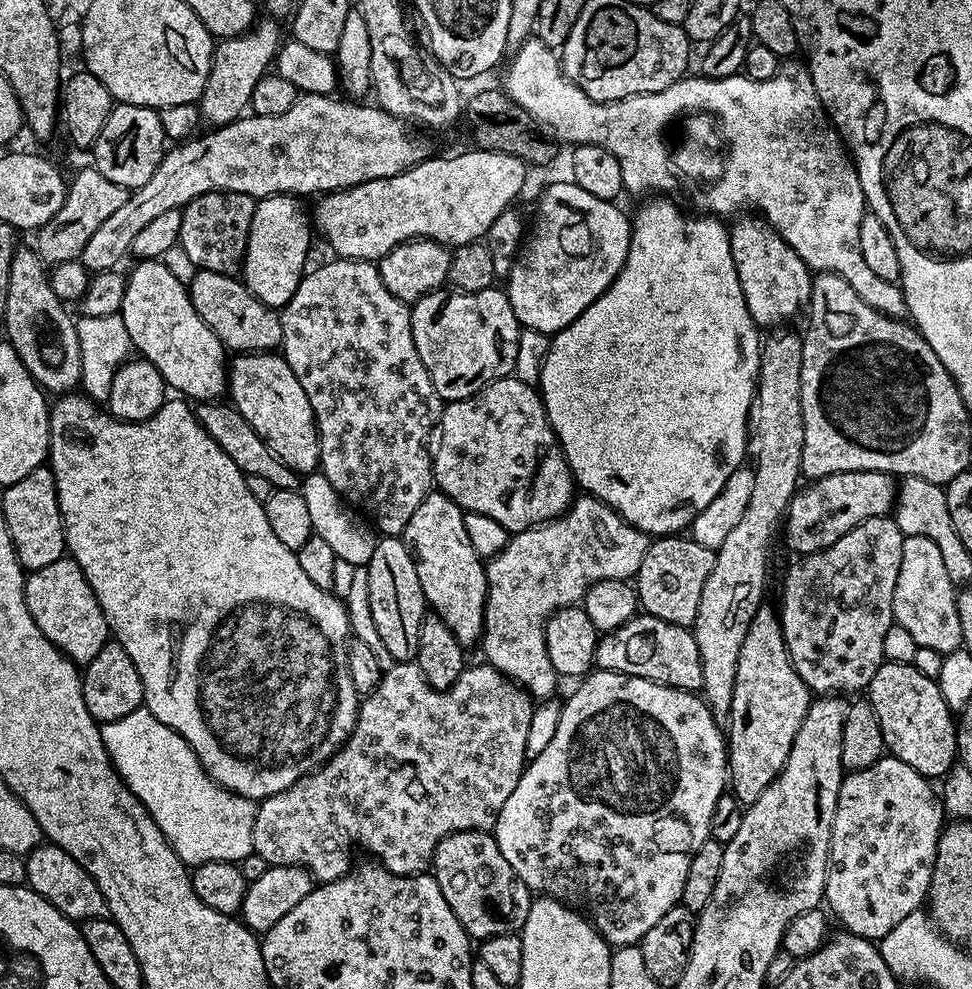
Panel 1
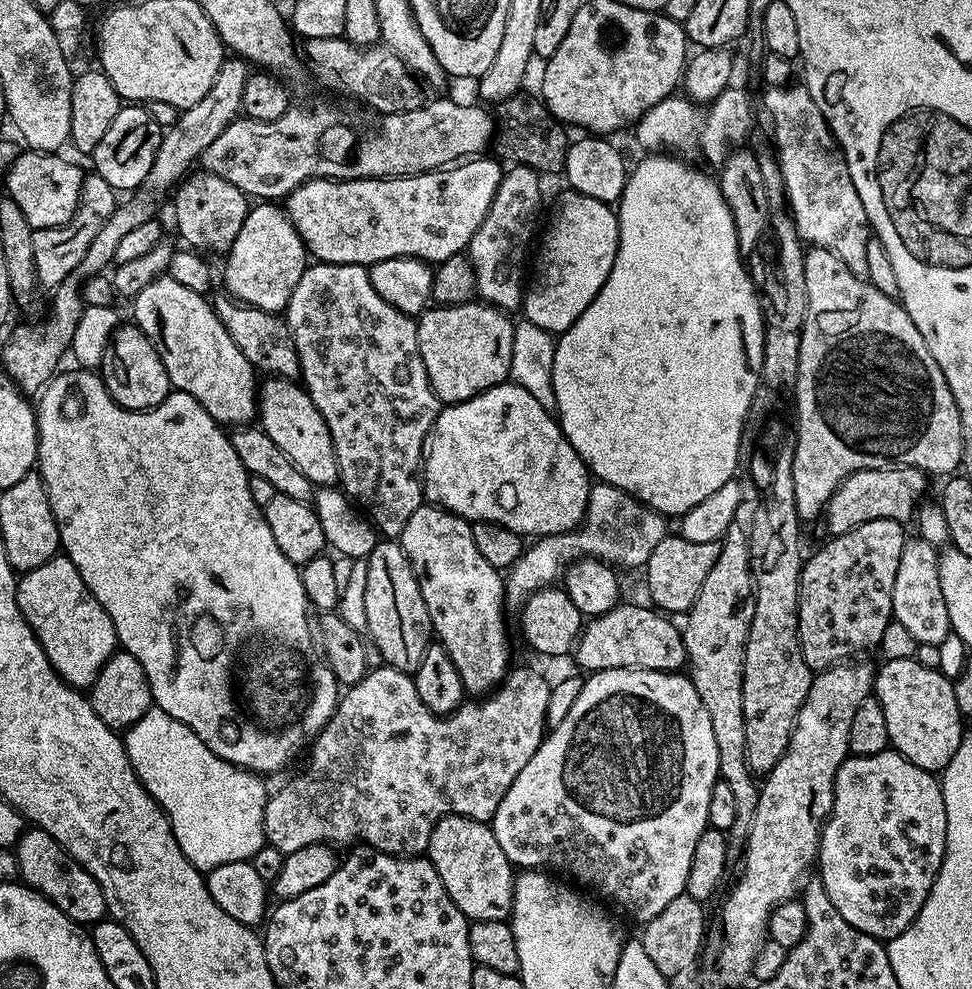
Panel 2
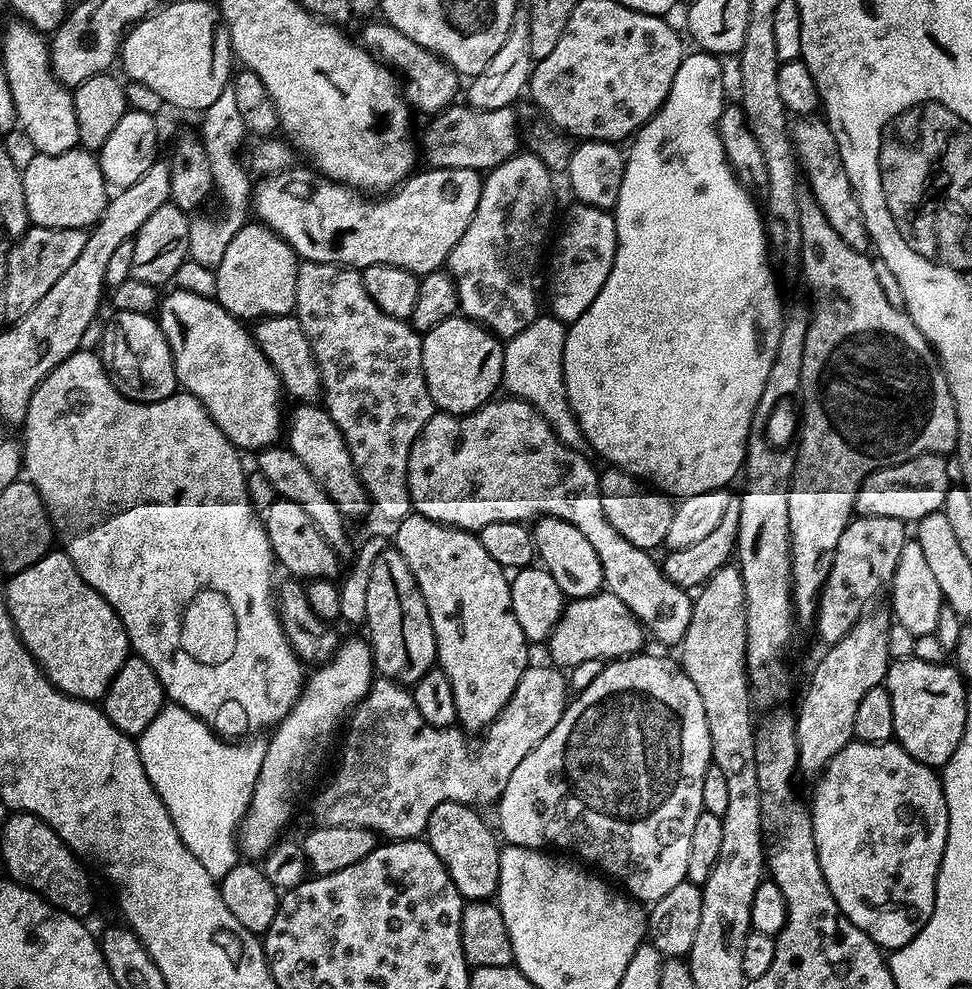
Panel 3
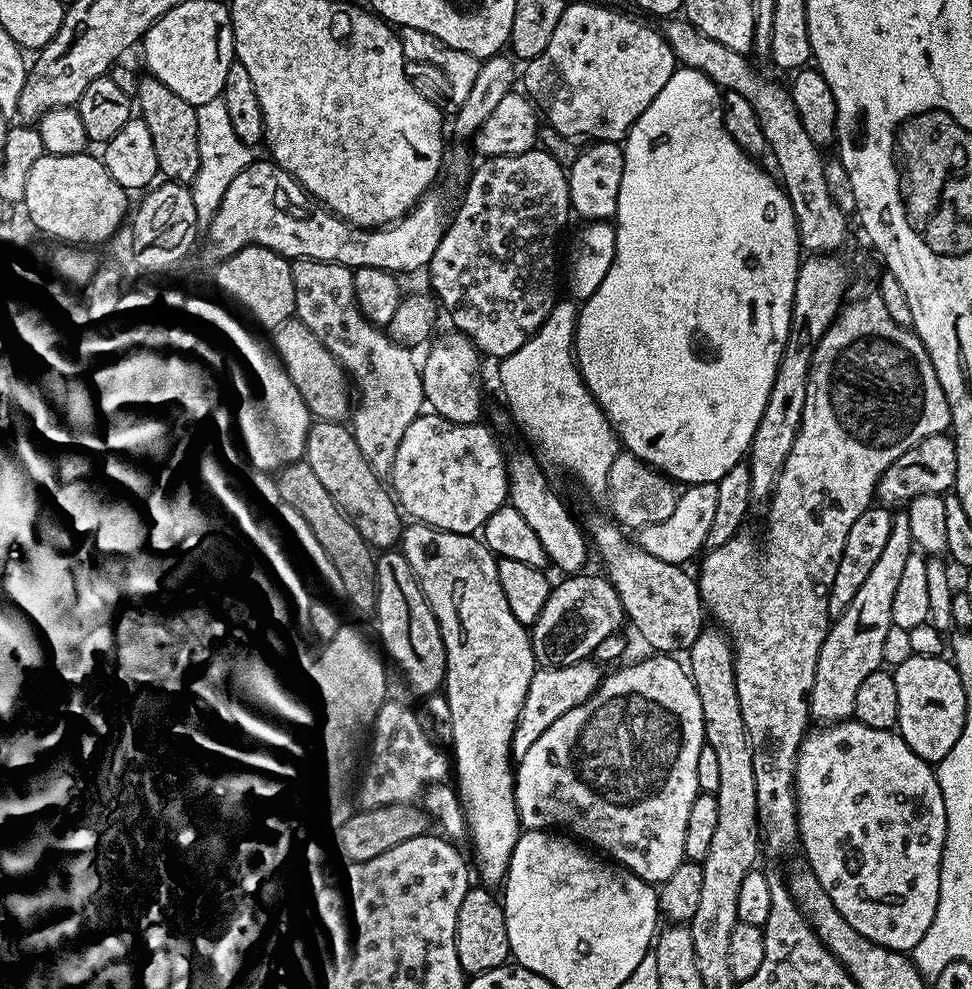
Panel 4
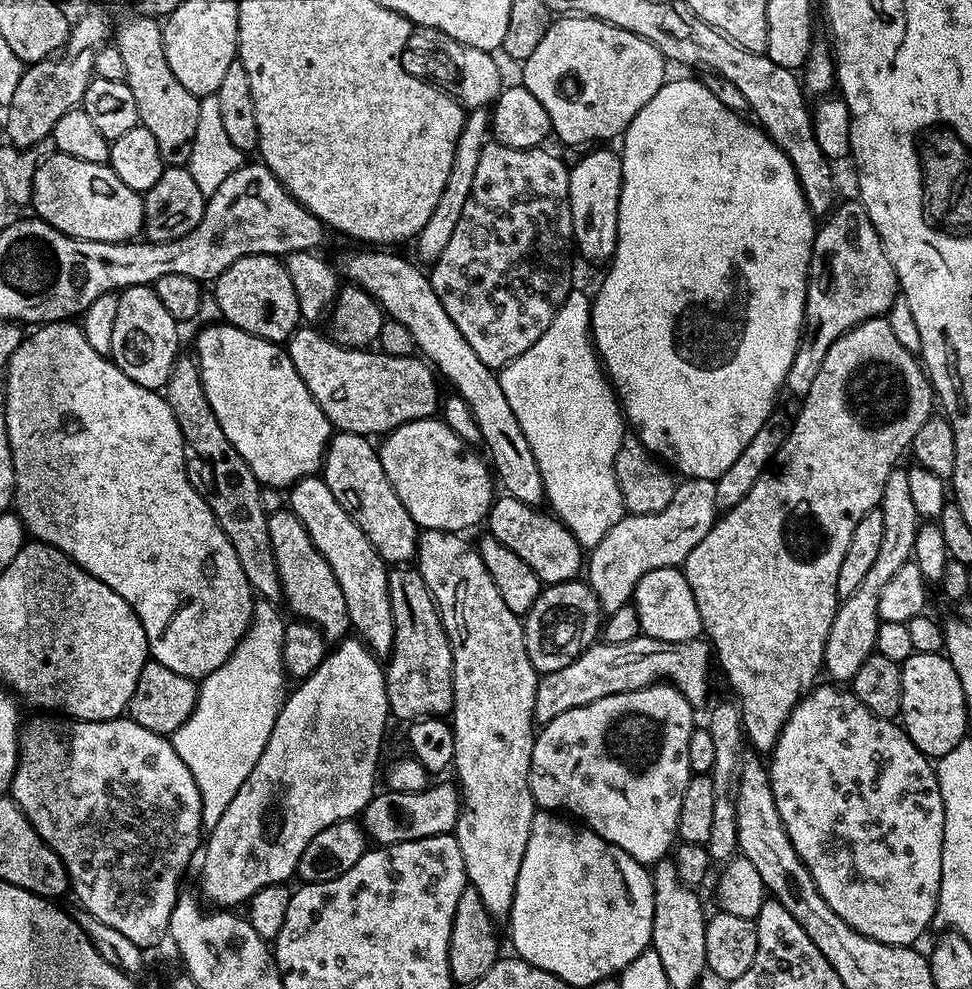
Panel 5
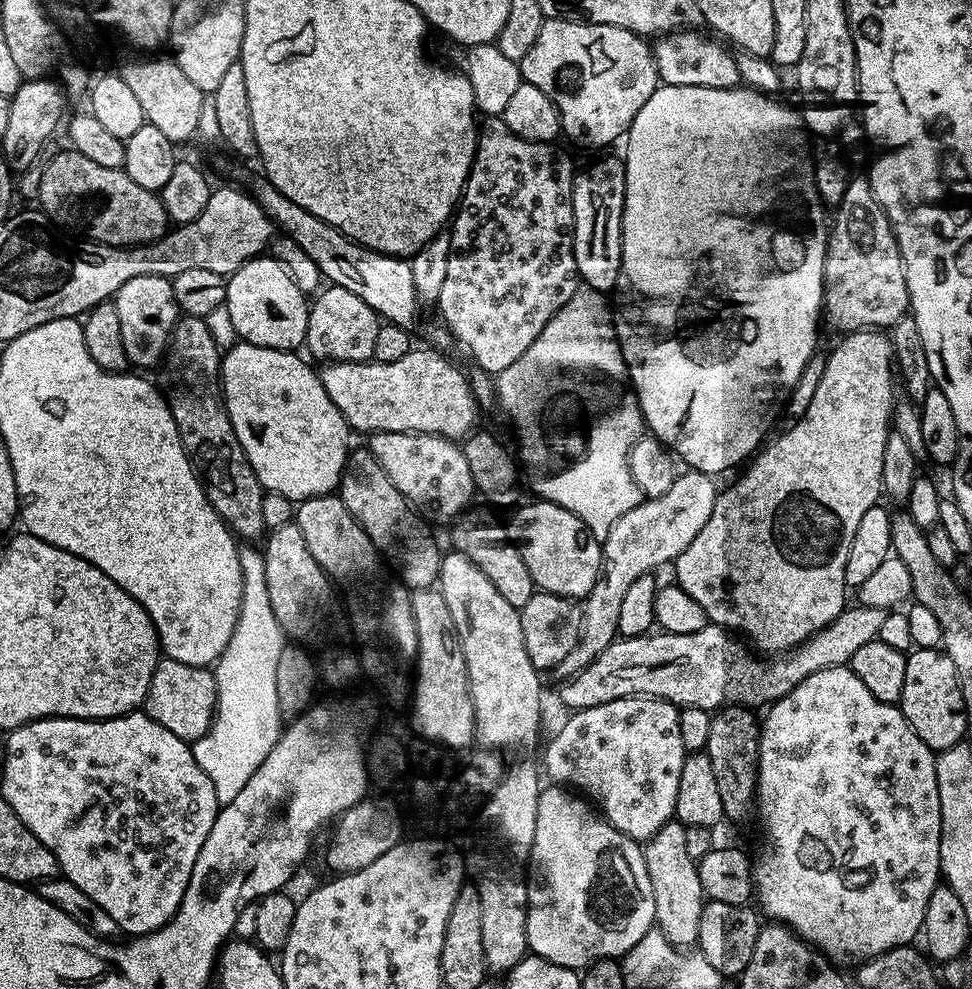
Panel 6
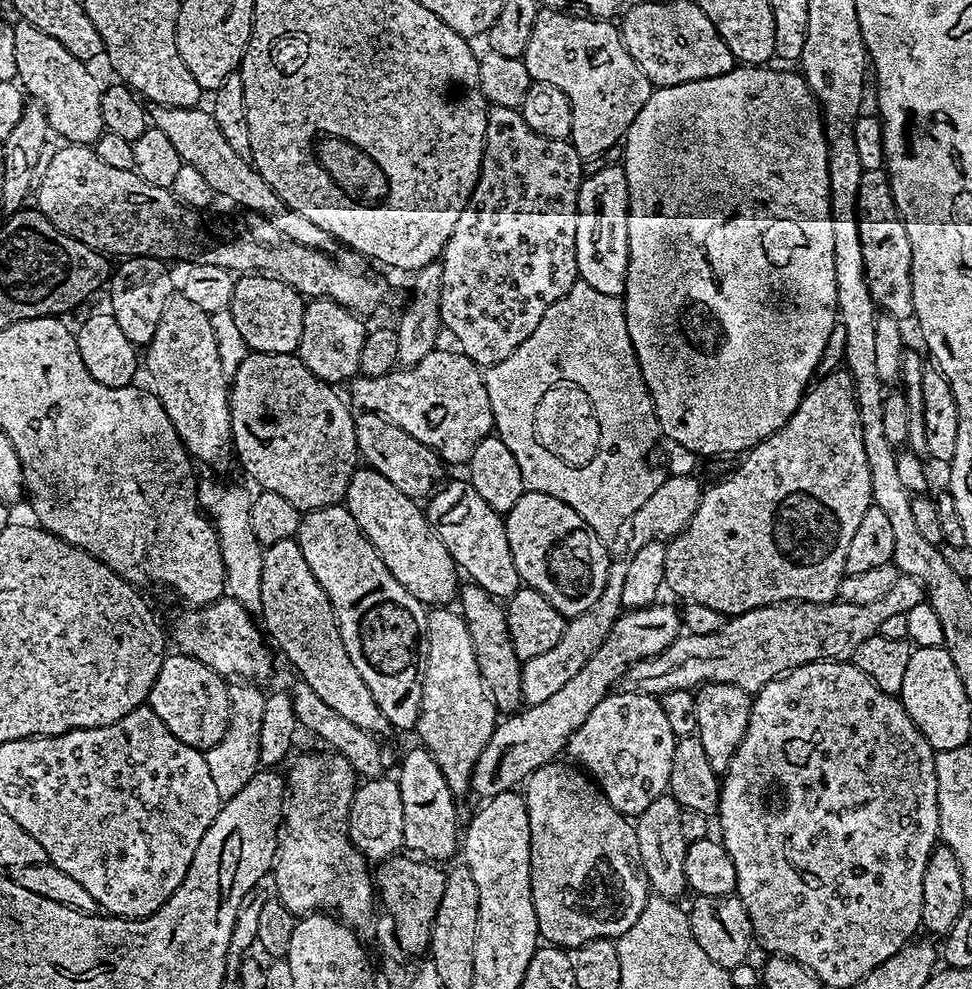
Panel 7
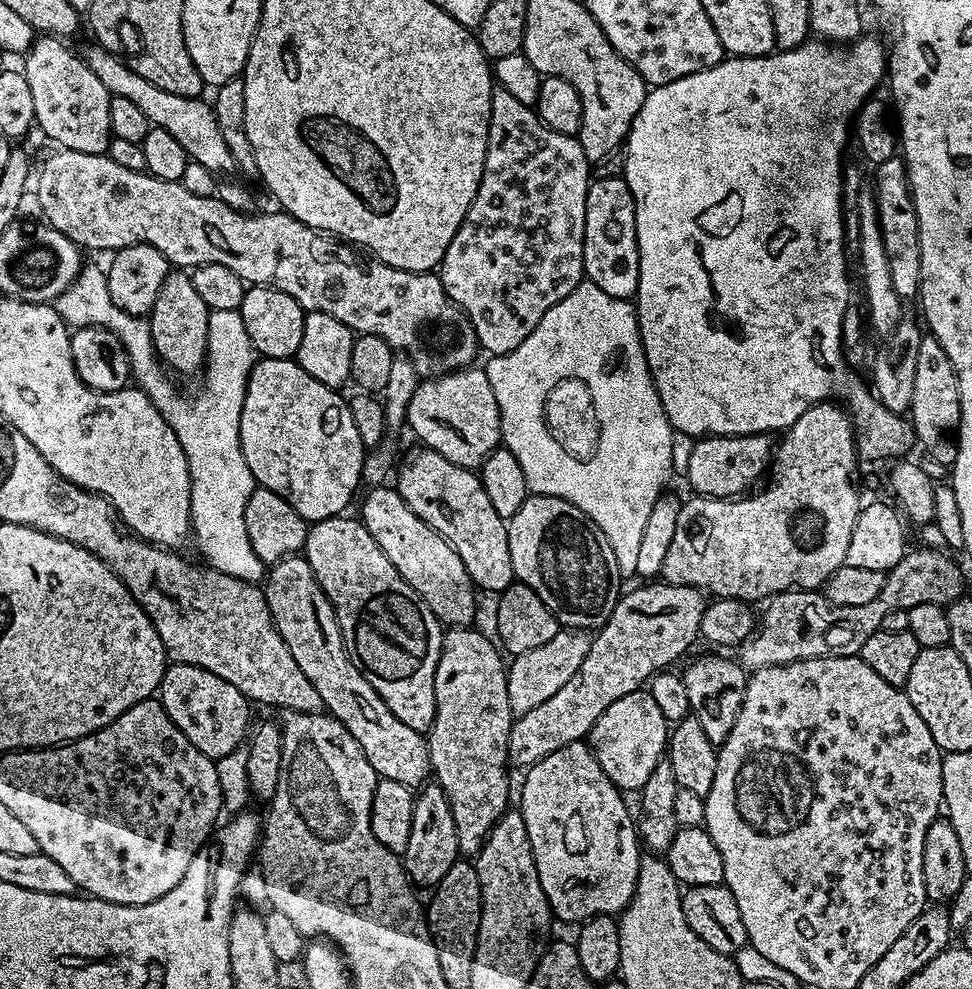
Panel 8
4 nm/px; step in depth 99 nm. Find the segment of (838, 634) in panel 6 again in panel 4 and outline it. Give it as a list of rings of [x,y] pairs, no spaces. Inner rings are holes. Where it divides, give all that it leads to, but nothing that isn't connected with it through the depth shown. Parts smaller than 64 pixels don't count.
[[[591,659],[561,668],[537,667],[534,678],[530,678],[530,690],[526,690],[526,702],[522,702],[522,710],[518,714],[512,739],[513,757],[524,756],[526,750],[530,750],[530,746],[534,746],[534,742],[538,742],[538,738],[542,738],[542,734],[562,718],[562,714],[574,710],[574,706],[582,706],[582,702],[591,698],[600,687],[601,679],[601,665]]]

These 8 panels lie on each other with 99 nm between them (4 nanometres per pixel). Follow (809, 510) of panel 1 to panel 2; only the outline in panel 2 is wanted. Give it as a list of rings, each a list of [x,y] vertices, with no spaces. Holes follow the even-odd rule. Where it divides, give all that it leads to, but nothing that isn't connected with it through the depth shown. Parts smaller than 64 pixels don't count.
[[[893,466],[855,472],[842,481],[836,493],[828,499],[822,520],[828,523],[832,536],[846,534],[854,530],[854,526],[862,526],[862,522],[871,520],[911,521],[925,499],[924,491],[927,490],[928,483],[929,477],[918,468]]]

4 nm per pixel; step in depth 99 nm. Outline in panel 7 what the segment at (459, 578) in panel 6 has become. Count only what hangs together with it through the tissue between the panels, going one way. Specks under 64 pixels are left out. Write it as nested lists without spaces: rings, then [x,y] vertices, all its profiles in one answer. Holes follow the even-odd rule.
[[[468,582],[465,585],[465,588],[463,585],[458,592],[458,608],[464,620],[468,623],[484,684],[492,693],[492,699],[495,700],[497,709],[515,709],[521,703],[520,666],[522,662],[514,654],[514,646],[508,637],[504,608],[501,605],[496,605],[499,604],[497,597],[490,595],[486,590],[482,590],[477,584]]]

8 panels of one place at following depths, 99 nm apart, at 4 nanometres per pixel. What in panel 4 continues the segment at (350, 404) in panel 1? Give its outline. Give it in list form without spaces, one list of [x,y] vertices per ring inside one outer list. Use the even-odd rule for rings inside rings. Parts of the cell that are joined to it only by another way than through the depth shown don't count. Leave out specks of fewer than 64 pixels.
[[[305,256],[301,260],[291,261],[294,278],[294,298],[296,299],[295,319],[300,320],[334,354],[334,358],[348,374],[351,387],[358,393],[358,403],[350,413],[350,427],[362,456],[370,462],[370,466],[382,478],[387,477],[394,466],[394,458],[398,455],[398,446],[402,443],[402,434],[406,434],[406,426],[414,422],[414,418],[422,415],[426,408],[422,378],[418,360],[413,349],[404,348],[388,337],[383,327],[369,322],[362,314],[354,294],[353,269],[337,264],[334,260],[311,260]]]

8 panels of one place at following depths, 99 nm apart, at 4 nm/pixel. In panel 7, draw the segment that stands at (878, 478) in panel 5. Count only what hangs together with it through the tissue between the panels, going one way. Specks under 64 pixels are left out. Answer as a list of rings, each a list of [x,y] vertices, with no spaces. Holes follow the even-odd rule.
[[[832,371],[823,378],[817,379],[814,386],[809,387],[804,394],[803,402],[798,410],[776,431],[770,434],[760,444],[748,449],[744,460],[736,468],[732,480],[724,480],[713,488],[705,487],[700,497],[698,510],[690,518],[690,522],[681,532],[667,541],[665,550],[664,584],[676,596],[681,596],[681,601],[710,606],[718,610],[725,618],[741,616],[755,608],[767,604],[781,604],[783,600],[809,600],[811,604],[830,604],[837,599],[840,590],[840,579],[845,576],[846,549],[854,539],[854,530],[858,530],[862,522],[862,514],[873,507],[872,491],[870,490],[870,466],[866,458],[866,446],[862,444],[862,422],[860,411],[856,405],[856,393],[852,377],[847,371]]]

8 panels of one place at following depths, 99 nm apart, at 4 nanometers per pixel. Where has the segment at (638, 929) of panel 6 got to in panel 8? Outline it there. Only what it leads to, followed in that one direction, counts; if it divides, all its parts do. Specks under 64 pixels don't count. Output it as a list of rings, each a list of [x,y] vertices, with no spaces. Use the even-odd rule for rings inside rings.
[[[584,742],[554,750],[554,754],[531,765],[527,772],[518,810],[524,816],[526,834],[530,834],[538,882],[548,899],[551,915],[576,926],[595,916],[623,913],[638,882],[642,845],[638,839],[637,821],[633,813],[632,816],[628,813],[621,790],[603,772],[591,747]]]

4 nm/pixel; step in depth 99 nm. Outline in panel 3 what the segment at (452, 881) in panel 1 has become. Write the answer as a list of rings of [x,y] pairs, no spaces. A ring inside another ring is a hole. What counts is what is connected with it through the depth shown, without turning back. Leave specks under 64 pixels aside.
[[[444,802],[436,806],[427,822],[425,837],[428,844],[443,860],[455,888],[467,901],[493,897],[500,873],[500,844],[495,833],[482,820],[473,805]]]

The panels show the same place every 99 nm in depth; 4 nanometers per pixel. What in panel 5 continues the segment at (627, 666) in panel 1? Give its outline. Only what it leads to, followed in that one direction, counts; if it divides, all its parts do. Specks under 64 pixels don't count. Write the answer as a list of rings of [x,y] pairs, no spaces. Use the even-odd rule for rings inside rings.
[[[577,578],[541,587],[534,606],[523,617],[526,654],[538,674],[562,670],[597,643],[602,632],[602,613],[594,590]]]

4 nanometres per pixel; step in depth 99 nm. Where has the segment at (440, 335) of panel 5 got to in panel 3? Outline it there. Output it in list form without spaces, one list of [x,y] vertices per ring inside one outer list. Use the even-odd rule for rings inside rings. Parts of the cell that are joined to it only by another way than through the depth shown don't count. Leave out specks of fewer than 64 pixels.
[[[542,516],[531,525],[532,543],[536,545],[536,556],[539,563],[558,582],[568,600],[577,600],[593,596],[604,588],[602,562],[598,562],[598,554],[590,541],[578,531],[578,526],[570,526],[557,516]]]

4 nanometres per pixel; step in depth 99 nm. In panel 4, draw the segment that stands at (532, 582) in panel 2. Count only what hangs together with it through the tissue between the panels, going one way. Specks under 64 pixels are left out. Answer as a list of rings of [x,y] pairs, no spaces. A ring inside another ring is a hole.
[[[621,450],[614,462],[610,462],[610,478],[606,493],[609,508],[607,511],[611,519],[625,529],[639,530],[646,526],[654,526],[656,522],[666,522],[666,518],[674,514],[674,506],[678,506],[679,497],[677,485],[669,477],[657,472],[634,454]]]

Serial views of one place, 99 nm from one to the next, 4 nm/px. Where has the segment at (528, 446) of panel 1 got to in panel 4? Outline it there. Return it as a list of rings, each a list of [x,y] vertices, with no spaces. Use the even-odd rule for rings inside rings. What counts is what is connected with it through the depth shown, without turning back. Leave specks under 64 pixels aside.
[[[422,414],[414,418],[414,422],[406,426],[406,434],[402,434],[402,443],[398,446],[398,455],[390,473],[390,488],[401,509],[407,515],[409,512],[413,521],[471,536],[483,529],[494,510],[505,507],[508,498],[506,455],[484,422],[455,424],[435,414]],[[604,516],[586,524],[586,532],[595,555],[597,552],[604,559],[603,571],[622,602],[627,623],[636,627],[637,634],[652,647],[649,649],[653,653],[683,653],[691,648],[706,624],[699,583],[681,565],[662,562],[662,558],[646,554],[635,543],[624,544],[625,529]]]

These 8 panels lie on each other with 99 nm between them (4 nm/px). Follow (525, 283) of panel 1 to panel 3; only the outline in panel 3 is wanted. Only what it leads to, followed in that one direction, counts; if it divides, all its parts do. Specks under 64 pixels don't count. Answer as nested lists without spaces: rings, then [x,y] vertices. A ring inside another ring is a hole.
[[[577,203],[576,208],[568,212],[568,221],[560,232],[560,241],[556,244],[556,257],[552,260],[552,281],[546,288],[546,300],[552,303],[551,315],[563,320],[565,325],[573,324],[581,314],[598,298],[598,290],[606,286],[606,278],[610,278],[610,270],[616,257],[616,218],[611,211],[595,208],[589,204]]]

